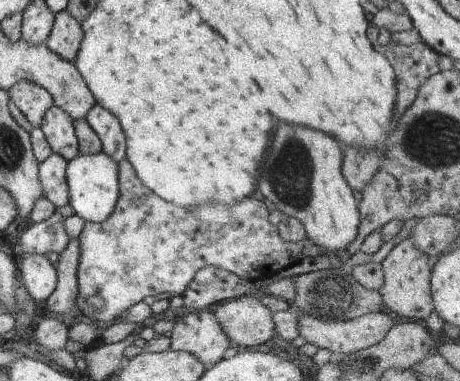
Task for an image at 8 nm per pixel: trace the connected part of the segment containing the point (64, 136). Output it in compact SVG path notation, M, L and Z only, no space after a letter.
M53 105L45 113L40 128L55 153L64 157L67 162L79 154L77 135L75 135L74 119L61 107Z

